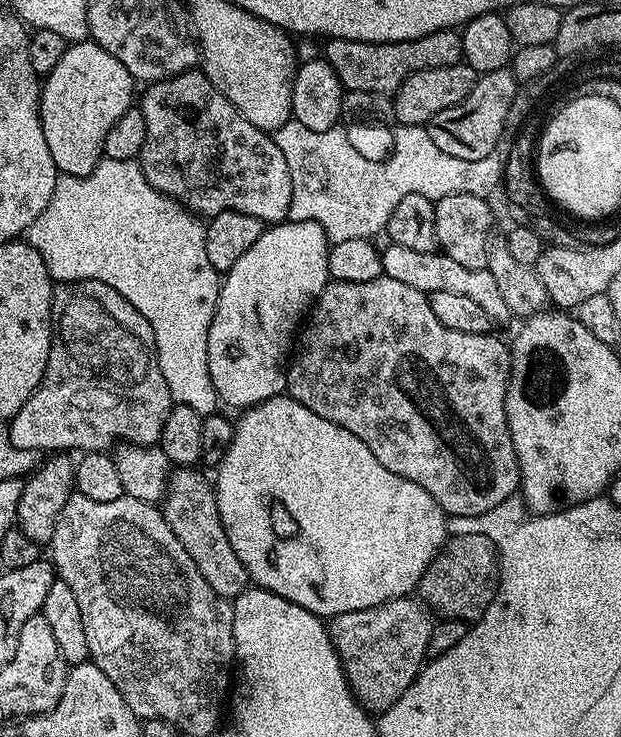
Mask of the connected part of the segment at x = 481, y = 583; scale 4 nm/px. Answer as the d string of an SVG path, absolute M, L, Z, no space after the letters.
M482 534L452 536L420 578L419 595L433 613L449 620L475 622L488 609L496 593L500 565L494 542Z

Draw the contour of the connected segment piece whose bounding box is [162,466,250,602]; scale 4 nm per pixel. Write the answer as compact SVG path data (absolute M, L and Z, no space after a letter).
M180 466L171 473L168 490L162 501L164 520L170 530L174 530L174 538L182 542L186 554L194 558L194 566L202 570L202 578L210 582L210 590L214 590L220 599L231 602L249 587L250 577L246 566L242 566L242 558L234 554L230 538L226 538L226 530L218 514L213 481L196 471L200 470L192 466Z

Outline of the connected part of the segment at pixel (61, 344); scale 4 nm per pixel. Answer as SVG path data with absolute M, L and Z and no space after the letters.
M97 280L72 282L52 293L54 331L52 349L42 382L32 397L7 425L8 437L15 448L52 454L57 450L80 448L81 453L108 452L111 444L125 440L128 446L156 446L162 426L174 406L172 395L156 361L154 330L118 290Z

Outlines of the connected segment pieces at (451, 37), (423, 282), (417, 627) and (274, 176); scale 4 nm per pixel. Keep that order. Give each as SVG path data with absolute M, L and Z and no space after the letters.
M443 28L434 34L426 34L413 40L399 40L375 44L365 40L337 40L328 38L322 44L322 59L338 74L340 85L349 92L354 90L374 90L394 94L414 74L422 70L438 70L442 66L461 63L464 51L460 32Z
M389 243L388 249L384 248L381 258L383 275L394 278L394 282L406 282L406 286L414 286L414 290L425 294L445 292L446 294L462 294L465 298L471 298L486 310L486 314L492 319L493 325L499 326L507 320L513 319L513 314L506 301L502 298L494 277L487 268L470 270L460 263L454 262L454 258L444 255L437 250L435 252L419 252L418 250L406 250L406 246L398 246Z
M411 595L399 596L397 600L387 600L385 604L366 610L350 610L346 614L331 617L327 625L329 637L340 656L344 676L348 679L348 684L360 701L361 707L367 709L369 713L379 714L390 706L394 706L394 702L402 698L402 694L412 685L413 680L421 675L426 663L434 616L419 599L416 599L417 601L412 599Z
M203 71L180 72L169 80L149 83L145 88L148 89L141 100L139 97L138 107L142 118L146 118L146 142L142 142L138 163L154 190L183 202L204 218L217 216L219 212L241 212L269 225L289 219L292 179L282 150L278 150L269 133L246 122L240 111L206 79Z

